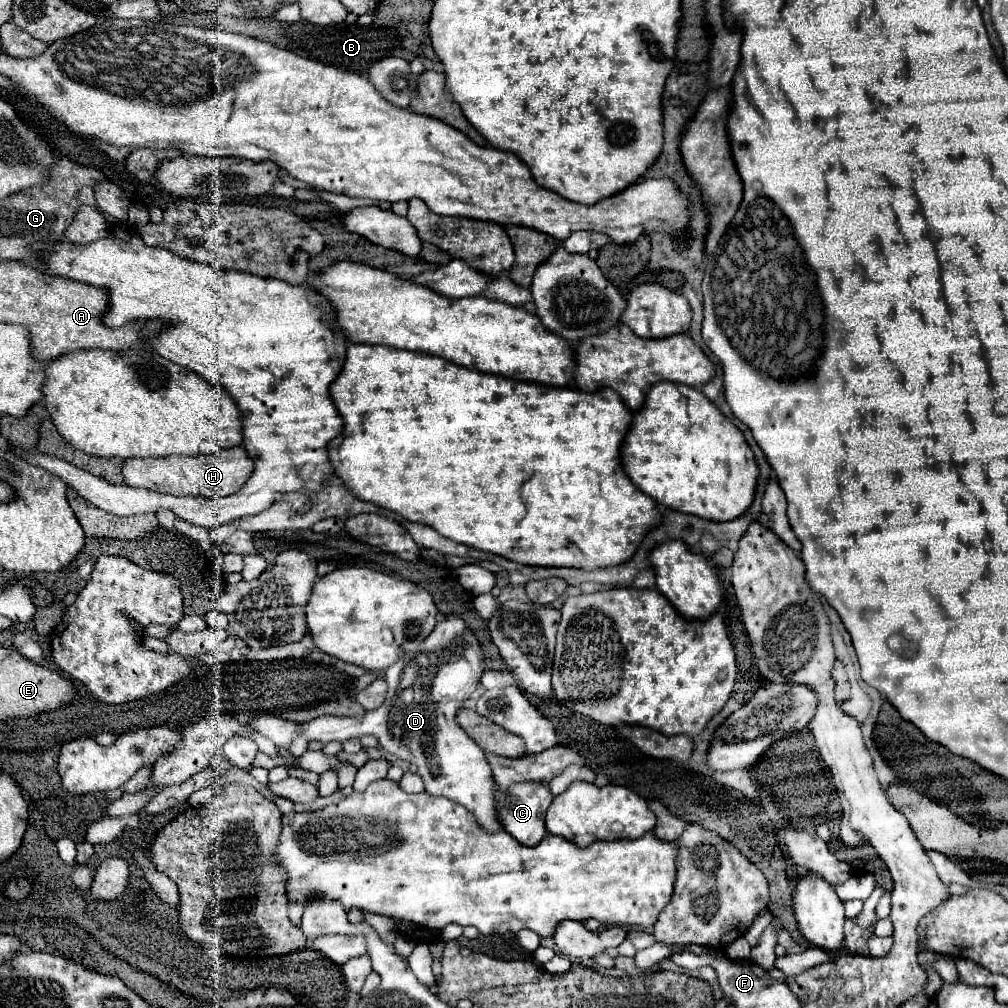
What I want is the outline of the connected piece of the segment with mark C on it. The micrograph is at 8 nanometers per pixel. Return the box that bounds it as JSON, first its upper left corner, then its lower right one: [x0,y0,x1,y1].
[493,783,553,847]

